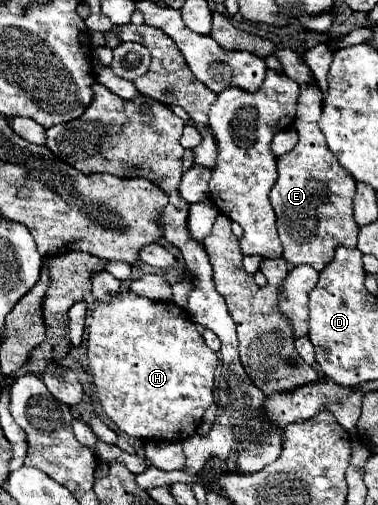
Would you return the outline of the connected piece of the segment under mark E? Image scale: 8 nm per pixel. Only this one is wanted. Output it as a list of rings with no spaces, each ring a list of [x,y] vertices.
[[[313,79],[309,85],[299,85],[295,129],[299,143],[291,153],[277,157],[279,179],[269,193],[271,205],[277,213],[279,239],[283,243],[283,259],[291,265],[311,265],[321,271],[331,259],[339,245],[357,245],[357,223],[353,219],[353,197],[355,179],[333,159],[323,133],[317,127],[321,115],[321,87]]]

